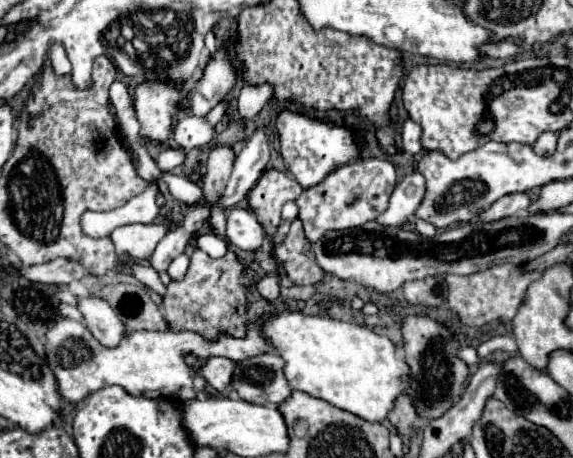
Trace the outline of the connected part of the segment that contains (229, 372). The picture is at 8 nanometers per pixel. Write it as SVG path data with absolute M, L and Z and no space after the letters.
M187 357L187 363L193 365L201 377L207 379L211 387L215 387L221 395L231 393L231 383L233 383L233 369L235 363L225 357L211 357L207 363L199 363L195 357Z

